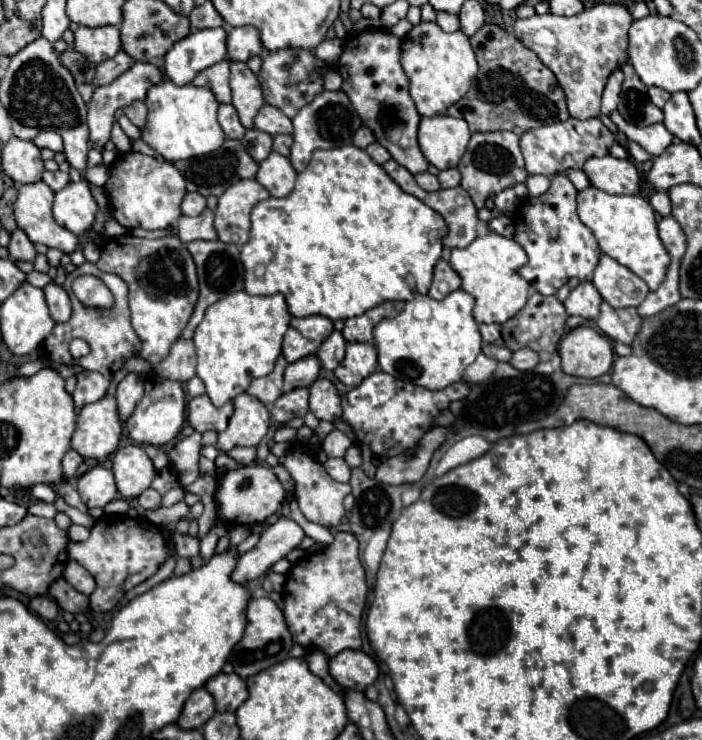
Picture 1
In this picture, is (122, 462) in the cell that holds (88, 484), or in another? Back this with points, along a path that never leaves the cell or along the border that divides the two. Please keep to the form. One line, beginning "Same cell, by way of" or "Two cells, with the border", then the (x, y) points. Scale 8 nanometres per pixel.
Two cells, with the border (109, 467), (111, 471), (114, 472), (114, 480), (116, 481), (116, 486), (120, 497)

